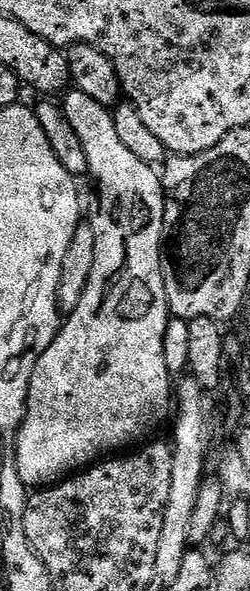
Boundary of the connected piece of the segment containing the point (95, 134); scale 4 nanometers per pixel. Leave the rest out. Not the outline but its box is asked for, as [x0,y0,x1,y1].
[62,89,136,204]

